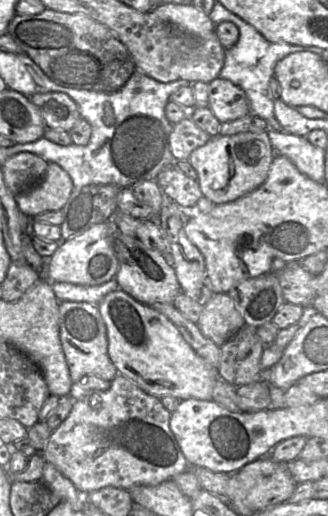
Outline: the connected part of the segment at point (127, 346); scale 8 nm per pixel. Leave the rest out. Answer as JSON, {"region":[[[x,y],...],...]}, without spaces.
{"region":[[[123,290],[108,293],[97,306],[106,326],[108,355],[118,374],[124,375],[146,393],[159,399],[169,395],[179,400],[212,400],[213,388],[220,379],[218,368],[207,363],[194,351],[168,317],[152,306],[140,303]]]}

